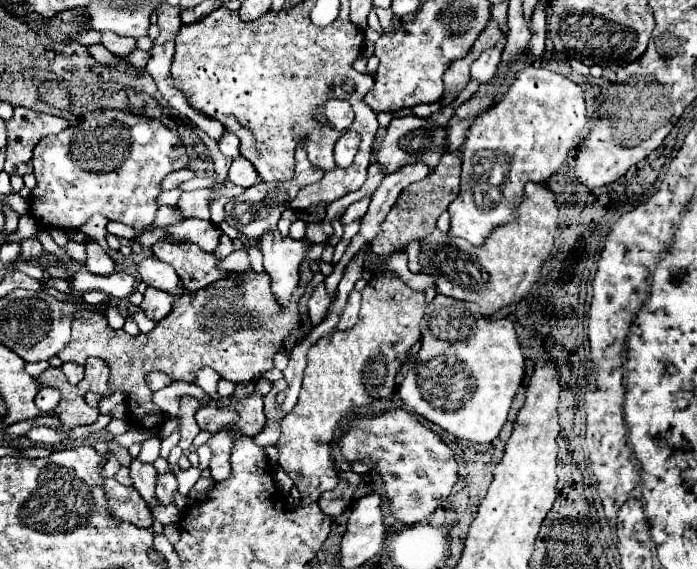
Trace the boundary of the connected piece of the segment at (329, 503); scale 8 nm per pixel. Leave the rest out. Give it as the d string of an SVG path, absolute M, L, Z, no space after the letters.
M339 472L339 486L335 490L329 490L329 492L323 492L321 498L319 498L319 508L335 518L335 516L341 516L345 512L345 508L351 504L351 498L353 498L353 492L357 488L357 484L363 480L363 474L355 474L355 472Z

